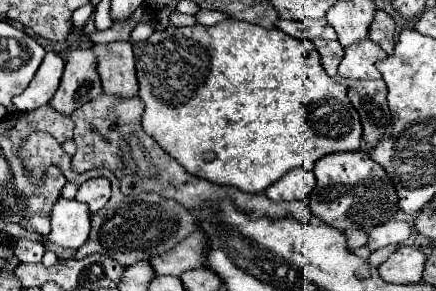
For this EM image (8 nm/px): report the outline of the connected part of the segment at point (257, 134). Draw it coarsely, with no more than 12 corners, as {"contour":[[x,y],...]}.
{"contour":[[227,19],[133,45],[143,129],[261,193],[359,151],[313,41]]}

